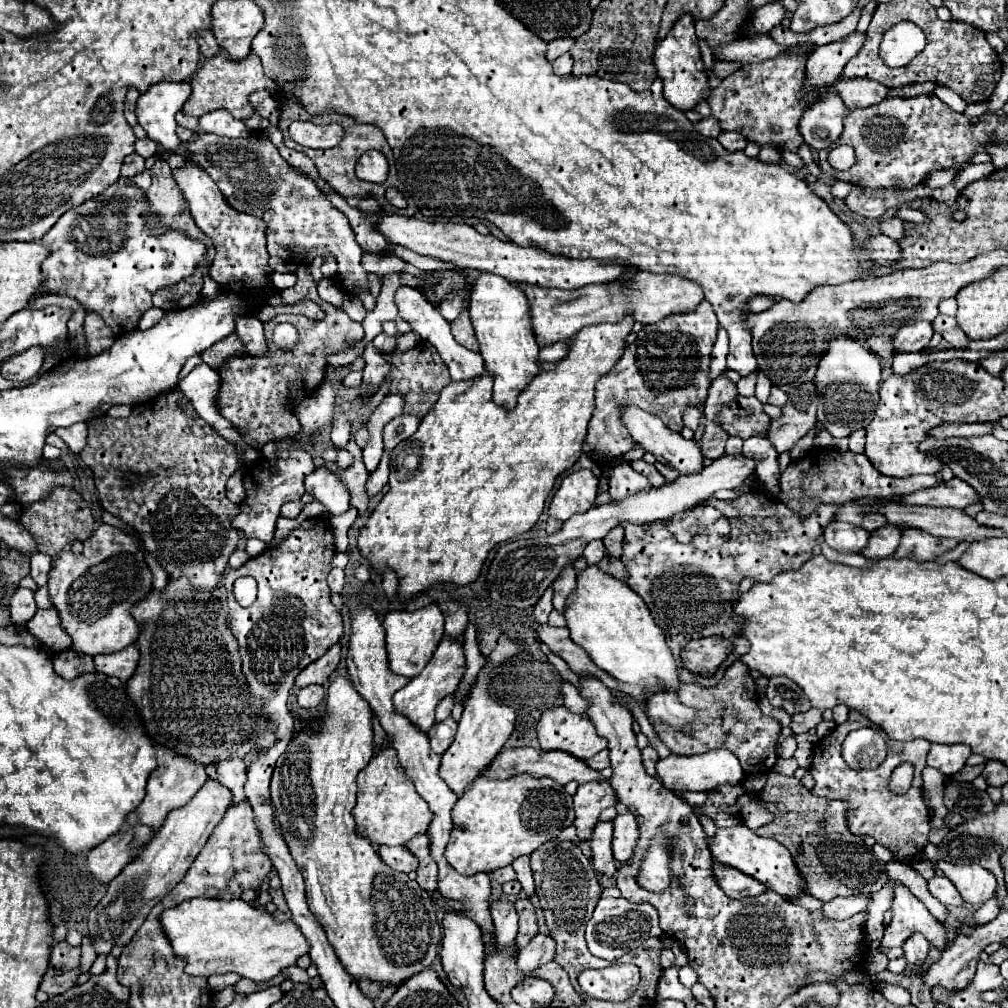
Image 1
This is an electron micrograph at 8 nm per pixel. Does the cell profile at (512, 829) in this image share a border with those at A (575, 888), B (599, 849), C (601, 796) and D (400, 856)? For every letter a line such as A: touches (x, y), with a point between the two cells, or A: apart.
A: touches (542, 844)
B: apart
C: touches (573, 809)
D: apart

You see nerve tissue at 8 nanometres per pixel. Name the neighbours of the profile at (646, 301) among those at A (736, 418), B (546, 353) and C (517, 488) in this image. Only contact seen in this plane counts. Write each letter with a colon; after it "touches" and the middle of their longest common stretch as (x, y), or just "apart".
A: apart
B: touches (552, 343)
C: touches (603, 321)

